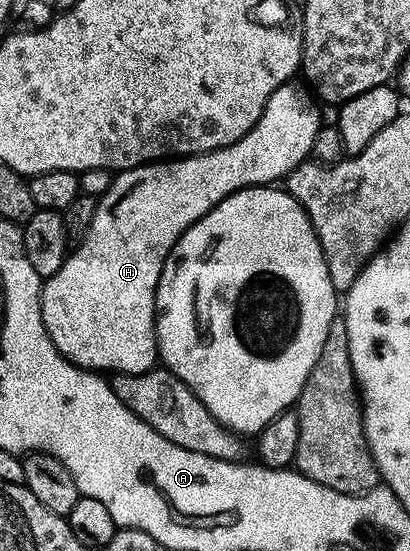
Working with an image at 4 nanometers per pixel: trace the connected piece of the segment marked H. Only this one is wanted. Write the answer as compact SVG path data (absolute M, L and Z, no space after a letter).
M297 80L284 82L278 90L271 92L271 96L263 108L263 116L259 116L255 128L251 128L251 132L247 132L247 136L243 136L235 144L224 146L218 150L209 150L206 154L177 156L172 160L158 160L143 166L134 166L131 170L120 171L110 181L107 192L97 199L95 216L91 220L91 228L87 228L84 238L80 239L78 246L81 247L78 250L76 247L66 257L63 268L59 268L59 272L55 272L49 278L44 279L41 287L41 319L47 328L49 338L53 341L55 348L61 355L68 358L69 361L74 362L76 366L84 366L86 370L94 372L106 372L105 370L109 370L108 372L116 372L118 374L142 374L154 369L158 365L157 285L159 284L159 276L165 267L167 256L171 252L171 248L181 239L181 234L187 228L191 228L191 224L198 222L207 212L214 210L224 198L231 196L236 190L245 190L249 186L263 186L276 183L276 178L284 179L296 166L301 165L313 153L315 132L319 132L319 128L323 124L323 118L321 118L320 112L317 111L318 103L315 101L314 95L300 81L298 82Z

